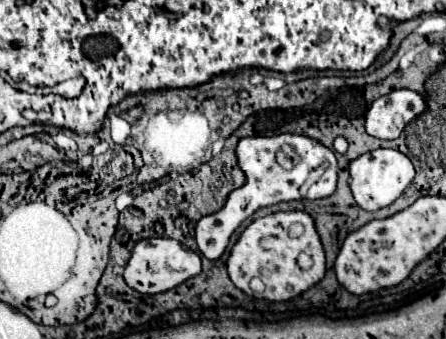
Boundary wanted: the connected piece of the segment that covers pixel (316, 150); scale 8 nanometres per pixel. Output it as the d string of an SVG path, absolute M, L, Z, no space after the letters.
M281 133L273 137L243 137L239 139L235 153L237 163L245 173L245 183L227 195L225 205L219 211L201 217L197 223L197 245L207 259L221 257L233 231L257 209L293 199L321 199L335 191L339 171L335 153L309 135Z

